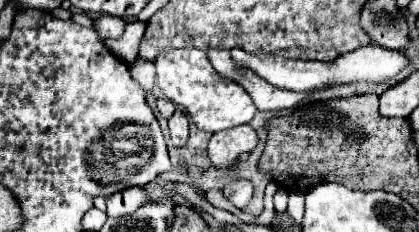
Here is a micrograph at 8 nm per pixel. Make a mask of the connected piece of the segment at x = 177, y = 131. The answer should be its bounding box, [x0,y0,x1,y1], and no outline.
[169,110,189,146]

